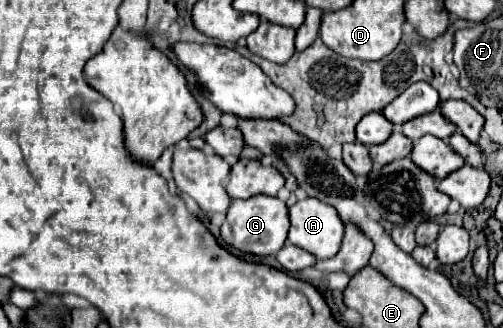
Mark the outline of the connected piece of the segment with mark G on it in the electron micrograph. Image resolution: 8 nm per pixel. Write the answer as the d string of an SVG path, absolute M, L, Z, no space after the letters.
M254 195L252 199L234 199L222 223L222 237L230 249L250 251L254 255L270 255L282 249L288 237L288 207L278 197Z

